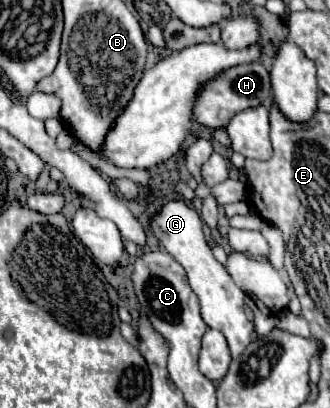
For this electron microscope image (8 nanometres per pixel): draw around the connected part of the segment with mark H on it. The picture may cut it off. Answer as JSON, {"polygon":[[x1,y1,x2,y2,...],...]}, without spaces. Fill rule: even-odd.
{"polygon":[[255,61,255,63,245,63,245,65,235,65,231,69,225,69,213,79,209,79,205,85,201,85,193,101,193,117,201,125,217,129,217,127,225,127,235,113,257,105,269,107,269,103,271,103,269,73,261,63]]}

